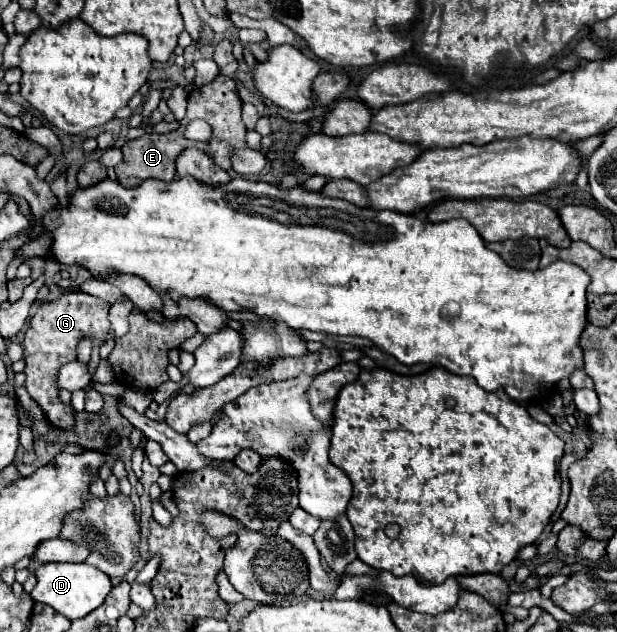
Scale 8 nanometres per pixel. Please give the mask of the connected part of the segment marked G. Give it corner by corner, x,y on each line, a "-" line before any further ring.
66,291
62,293
62,297
54,299
54,301
46,301
40,303
34,317
28,323
28,329
24,333
24,361
26,361
26,389
30,393
30,397
44,409
48,421
54,427
60,429
70,429
74,425
74,413
72,407
64,405
58,399
58,389
54,389
54,381
58,377
58,371
62,365
76,361
76,349
78,343
82,339
90,339
90,341
98,341
98,343
106,343
110,339
114,339
114,333
110,329
110,321
108,321
108,311
110,311
110,303
82,293
82,291

